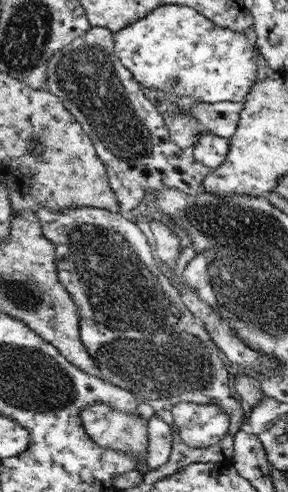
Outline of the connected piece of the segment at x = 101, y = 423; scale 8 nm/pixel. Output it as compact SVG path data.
M94 403L86 405L82 411L82 420L84 421L86 432L92 437L97 445L102 448L110 448L120 452L129 452L137 455L136 471L144 474L148 472L149 464L147 456L149 456L149 431L148 424L144 419L133 415L132 413L119 411L111 404Z

